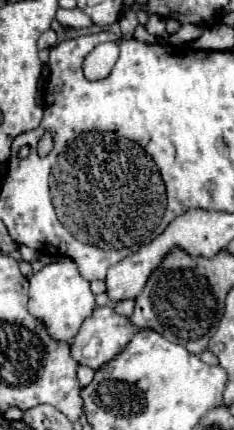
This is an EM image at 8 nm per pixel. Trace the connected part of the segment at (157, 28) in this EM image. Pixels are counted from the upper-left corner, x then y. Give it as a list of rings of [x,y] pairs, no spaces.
[[[149,16],[147,24],[145,24],[147,32],[153,34],[153,36],[159,36],[159,38],[167,38],[167,30],[165,30],[165,20],[161,16]]]

